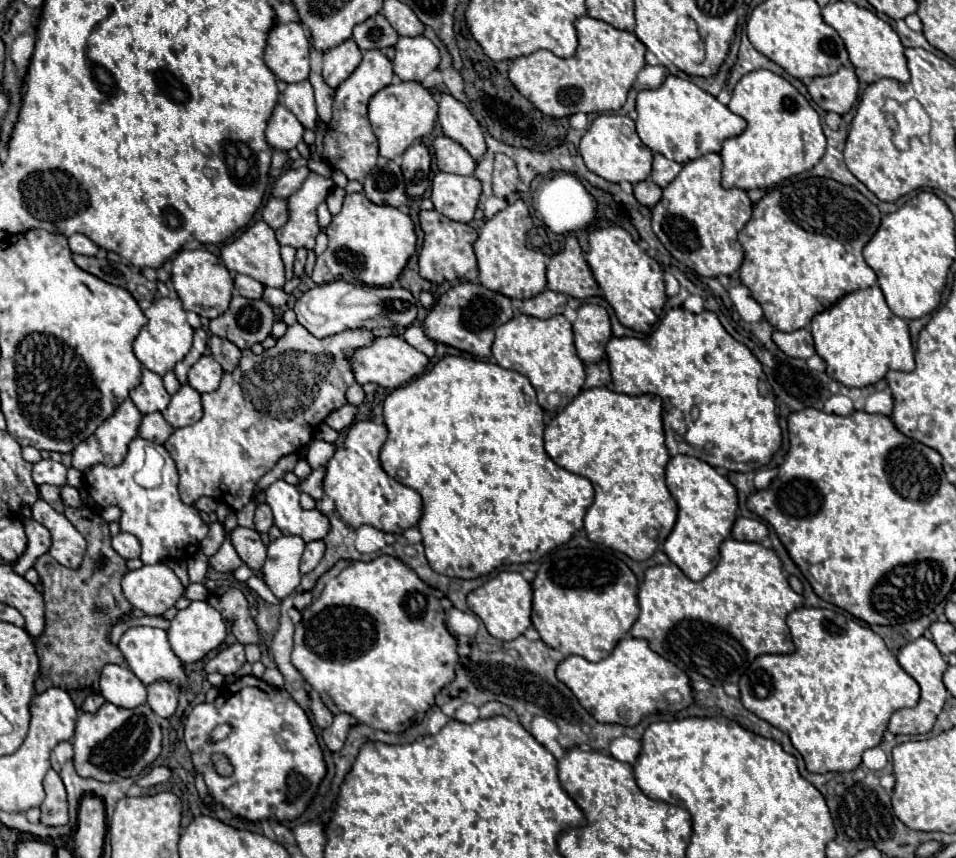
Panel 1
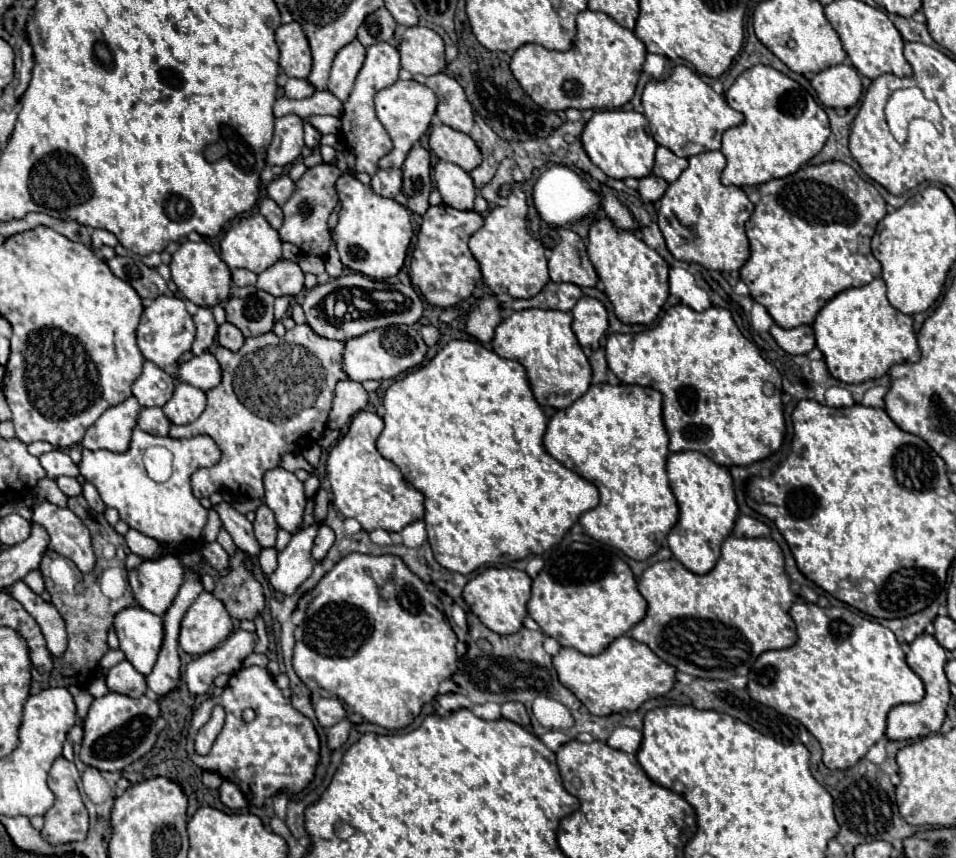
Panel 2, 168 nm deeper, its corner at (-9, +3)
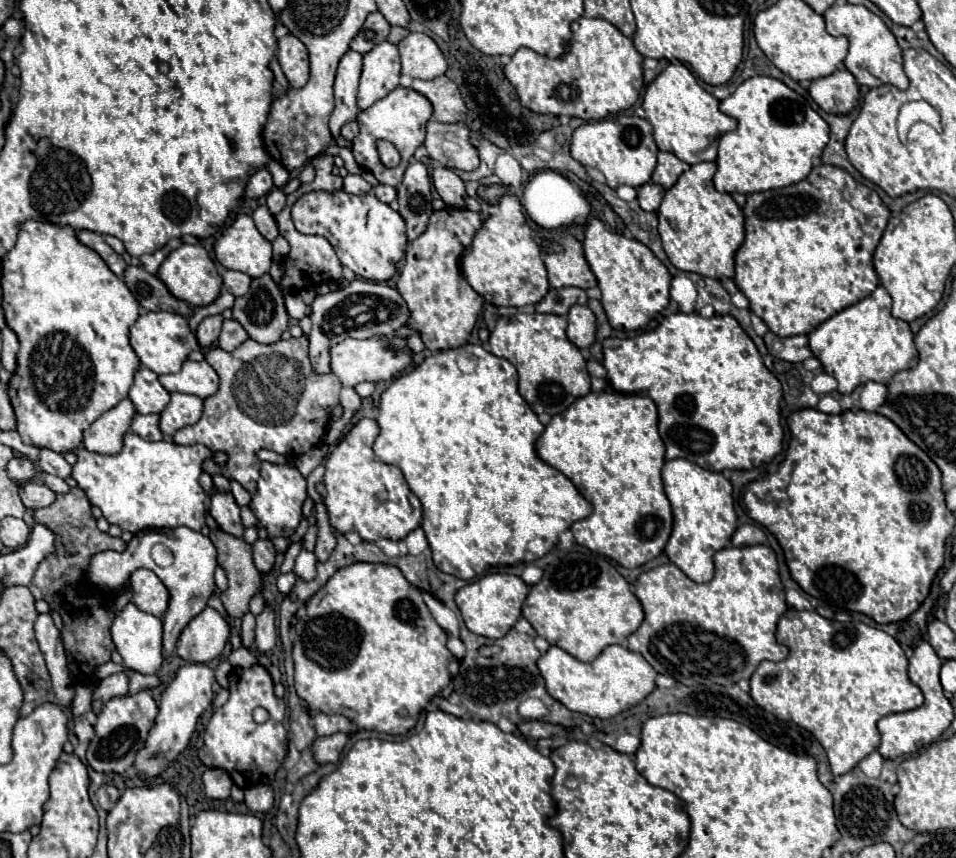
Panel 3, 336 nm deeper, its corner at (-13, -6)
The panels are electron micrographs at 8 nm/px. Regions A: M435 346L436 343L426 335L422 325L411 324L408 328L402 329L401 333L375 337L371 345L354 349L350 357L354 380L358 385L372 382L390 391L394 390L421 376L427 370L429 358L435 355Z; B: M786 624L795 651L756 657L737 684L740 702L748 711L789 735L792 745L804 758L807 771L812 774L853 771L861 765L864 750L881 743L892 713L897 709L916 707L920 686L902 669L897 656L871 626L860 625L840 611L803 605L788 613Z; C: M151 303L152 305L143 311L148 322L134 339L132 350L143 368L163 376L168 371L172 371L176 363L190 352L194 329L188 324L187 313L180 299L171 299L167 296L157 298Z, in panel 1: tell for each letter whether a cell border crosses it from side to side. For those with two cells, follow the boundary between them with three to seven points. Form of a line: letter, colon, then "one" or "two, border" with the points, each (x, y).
A: two, border (401, 332), (408, 342), (428, 358)
B: one
C: one

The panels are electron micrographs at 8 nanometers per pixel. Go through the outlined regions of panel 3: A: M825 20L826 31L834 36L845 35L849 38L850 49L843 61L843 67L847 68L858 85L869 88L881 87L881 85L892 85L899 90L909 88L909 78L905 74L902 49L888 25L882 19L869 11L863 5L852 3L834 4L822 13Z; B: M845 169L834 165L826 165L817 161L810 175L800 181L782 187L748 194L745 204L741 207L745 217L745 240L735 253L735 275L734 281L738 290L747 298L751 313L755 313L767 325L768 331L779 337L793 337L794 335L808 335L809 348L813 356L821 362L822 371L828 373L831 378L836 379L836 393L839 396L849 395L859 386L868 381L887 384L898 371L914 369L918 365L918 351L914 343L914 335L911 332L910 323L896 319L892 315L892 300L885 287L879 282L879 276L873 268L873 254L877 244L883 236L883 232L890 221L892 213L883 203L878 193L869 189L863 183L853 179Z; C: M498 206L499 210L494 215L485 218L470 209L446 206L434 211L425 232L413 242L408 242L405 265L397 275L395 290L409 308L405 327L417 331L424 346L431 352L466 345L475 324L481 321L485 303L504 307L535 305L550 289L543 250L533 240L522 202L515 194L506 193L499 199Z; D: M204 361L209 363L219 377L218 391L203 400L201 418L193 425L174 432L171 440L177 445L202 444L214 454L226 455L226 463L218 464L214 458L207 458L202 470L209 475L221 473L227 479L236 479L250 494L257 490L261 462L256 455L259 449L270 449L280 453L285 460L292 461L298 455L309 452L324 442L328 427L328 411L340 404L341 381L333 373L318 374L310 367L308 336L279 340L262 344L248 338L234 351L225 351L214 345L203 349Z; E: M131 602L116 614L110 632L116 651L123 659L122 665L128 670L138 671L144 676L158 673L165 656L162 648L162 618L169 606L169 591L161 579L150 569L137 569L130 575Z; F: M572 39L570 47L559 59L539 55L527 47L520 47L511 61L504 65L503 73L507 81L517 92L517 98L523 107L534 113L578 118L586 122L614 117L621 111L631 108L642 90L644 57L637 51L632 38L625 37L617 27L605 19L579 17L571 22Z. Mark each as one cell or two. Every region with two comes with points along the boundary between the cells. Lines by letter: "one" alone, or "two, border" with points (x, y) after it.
A: one
B: two, border (879, 285), (856, 302), (821, 322), (807, 334)
C: two, border (483, 218), (472, 239), (461, 253), (459, 263), (462, 276), (485, 302)
D: one
E: two, border (131, 602), (134, 602), (142, 610), (161, 618)
F: one

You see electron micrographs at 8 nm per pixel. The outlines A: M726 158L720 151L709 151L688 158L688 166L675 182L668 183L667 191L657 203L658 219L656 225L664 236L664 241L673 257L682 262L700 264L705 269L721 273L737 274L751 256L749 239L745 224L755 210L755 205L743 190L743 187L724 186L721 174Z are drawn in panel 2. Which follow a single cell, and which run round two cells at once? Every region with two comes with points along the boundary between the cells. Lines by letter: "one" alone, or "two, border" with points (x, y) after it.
A: one

